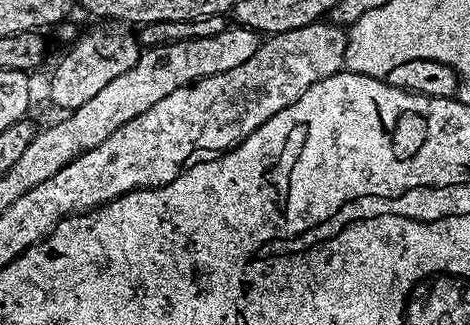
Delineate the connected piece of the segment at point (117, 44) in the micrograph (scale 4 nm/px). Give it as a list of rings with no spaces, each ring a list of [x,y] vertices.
[[[100,24],[97,30],[88,30],[80,39],[77,37],[71,43],[73,46],[69,48],[68,55],[57,64],[48,90],[52,93],[53,104],[61,106],[61,111],[71,112],[82,108],[82,104],[102,92],[110,80],[118,80],[122,72],[130,72],[130,68],[138,64],[142,47],[137,35],[127,34],[124,30],[111,30],[108,26],[111,25]]]

